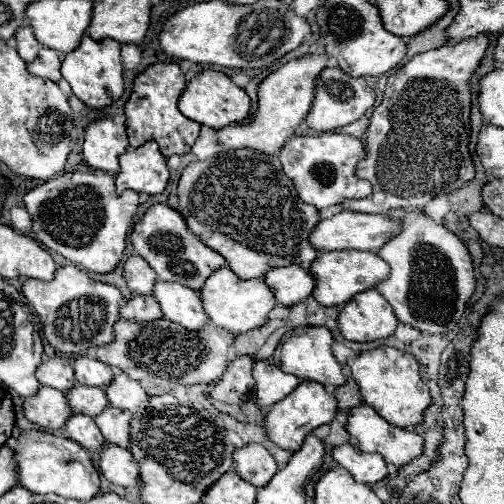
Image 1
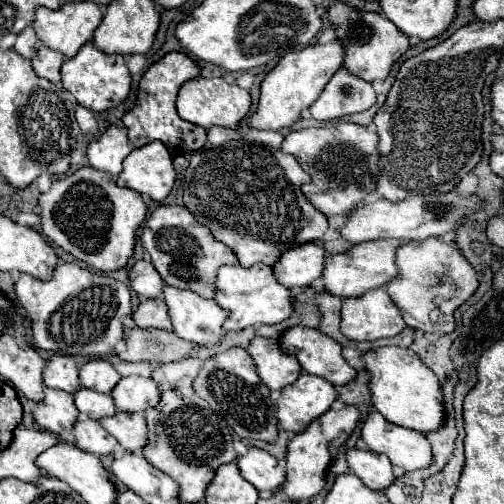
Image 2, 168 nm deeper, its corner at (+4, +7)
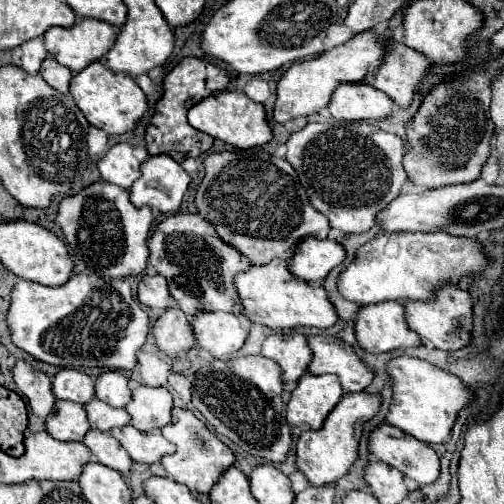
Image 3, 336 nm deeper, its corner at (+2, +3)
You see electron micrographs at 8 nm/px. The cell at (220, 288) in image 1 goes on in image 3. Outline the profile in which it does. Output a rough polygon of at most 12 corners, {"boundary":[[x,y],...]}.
{"boundary":[[283,259],[235,277],[245,315],[271,329],[339,321],[321,285]]}

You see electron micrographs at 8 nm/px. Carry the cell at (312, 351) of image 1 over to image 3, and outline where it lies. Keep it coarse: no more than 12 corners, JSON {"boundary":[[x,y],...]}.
{"boundary":[[309,337],[313,375],[363,391],[373,371],[343,339]]}

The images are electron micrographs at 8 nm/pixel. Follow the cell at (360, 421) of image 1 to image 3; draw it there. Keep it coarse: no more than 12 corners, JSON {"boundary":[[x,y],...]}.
{"boundary":[[381,425],[369,451],[421,485],[439,479],[435,451]]}

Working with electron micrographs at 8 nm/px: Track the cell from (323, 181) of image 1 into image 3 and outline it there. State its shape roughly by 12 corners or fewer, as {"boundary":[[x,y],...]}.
{"boundary":[[309,123],[287,161],[317,211],[363,233],[407,181],[405,141]]}

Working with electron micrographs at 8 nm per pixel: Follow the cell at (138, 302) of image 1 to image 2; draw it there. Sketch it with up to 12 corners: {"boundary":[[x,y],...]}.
{"boundary":[[161,297],[145,299],[133,311],[137,327],[171,329]]}

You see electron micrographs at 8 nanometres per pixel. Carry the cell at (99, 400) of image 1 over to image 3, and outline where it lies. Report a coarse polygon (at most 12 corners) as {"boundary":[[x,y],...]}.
{"boundary":[[99,399],[85,405],[91,429],[111,431],[129,425],[125,409]]}

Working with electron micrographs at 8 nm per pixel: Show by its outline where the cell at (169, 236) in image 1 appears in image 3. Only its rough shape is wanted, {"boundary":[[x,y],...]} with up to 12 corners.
{"boundary":[[169,215],[149,265],[187,317],[243,313],[251,261],[201,215]]}

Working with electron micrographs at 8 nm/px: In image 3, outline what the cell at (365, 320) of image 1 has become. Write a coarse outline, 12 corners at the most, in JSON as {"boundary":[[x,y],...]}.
{"boundary":[[397,301],[363,307],[355,337],[377,355],[421,343]]}

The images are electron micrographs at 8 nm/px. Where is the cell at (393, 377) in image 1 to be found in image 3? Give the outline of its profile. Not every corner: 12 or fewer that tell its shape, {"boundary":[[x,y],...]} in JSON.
{"boundary":[[415,357],[387,371],[387,423],[423,443],[443,443],[473,391]]}

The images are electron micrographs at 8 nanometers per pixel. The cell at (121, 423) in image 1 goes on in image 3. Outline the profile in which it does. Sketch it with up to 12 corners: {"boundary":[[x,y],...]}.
{"boundary":[[127,425],[111,435],[137,463],[159,463],[175,447],[161,431]]}

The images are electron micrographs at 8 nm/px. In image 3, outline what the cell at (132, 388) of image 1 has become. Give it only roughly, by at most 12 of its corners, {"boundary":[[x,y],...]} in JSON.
{"boundary":[[133,385],[131,425],[155,431],[171,423],[163,387]]}

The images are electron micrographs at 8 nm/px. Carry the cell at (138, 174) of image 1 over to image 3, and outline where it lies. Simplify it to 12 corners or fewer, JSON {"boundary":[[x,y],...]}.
{"boundary":[[169,155],[141,165],[135,207],[177,213],[191,183]]}

